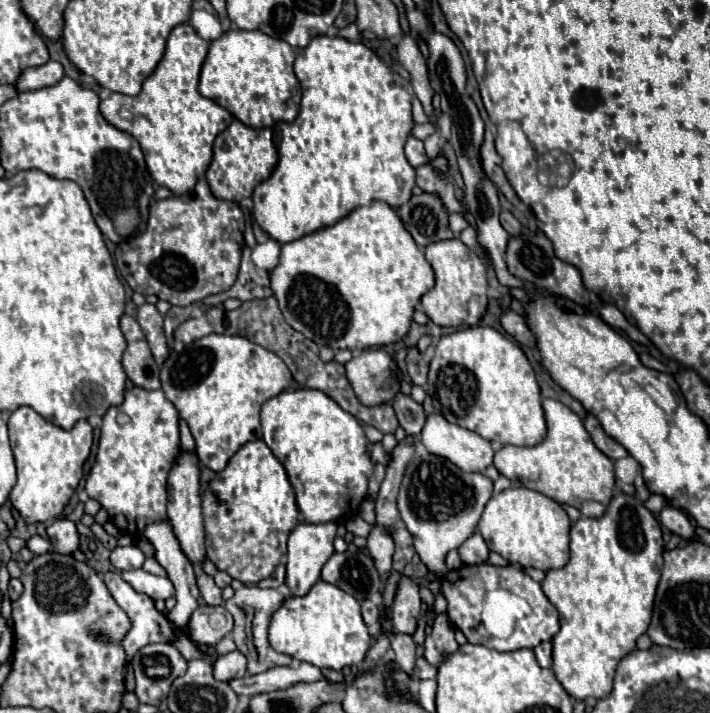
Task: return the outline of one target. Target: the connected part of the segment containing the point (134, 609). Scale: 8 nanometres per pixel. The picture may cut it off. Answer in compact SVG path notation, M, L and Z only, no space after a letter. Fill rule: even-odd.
M106 572L106 574L102 574L102 580L104 580L104 584L108 586L108 590L110 590L112 598L116 600L116 604L118 604L118 606L130 616L130 620L132 620L132 630L130 630L130 632L124 636L124 640L122 640L122 646L124 646L124 650L126 650L126 654L128 654L126 670L128 670L128 664L130 664L132 656L134 656L140 648L144 648L144 646L148 646L148 644L154 644L154 642L174 642L174 640L176 640L176 634L174 634L176 628L170 626L168 618L166 618L162 612L156 610L154 602L152 602L148 596L136 592L130 584L126 584L126 582L120 578L118 572Z

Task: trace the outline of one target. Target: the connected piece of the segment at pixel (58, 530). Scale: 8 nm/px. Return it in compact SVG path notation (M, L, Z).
M56 518L52 524L48 524L46 534L60 554L72 554L78 548L78 530L76 524L68 518Z

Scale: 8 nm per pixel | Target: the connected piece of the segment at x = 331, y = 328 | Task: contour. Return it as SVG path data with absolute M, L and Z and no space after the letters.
M384 202L358 206L334 226L326 226L282 244L280 262L270 272L270 288L286 322L318 346L330 346L332 350L366 350L402 340L410 330L416 304L432 286L434 270L424 258L424 250L416 246L412 236L408 236L408 230L394 208Z

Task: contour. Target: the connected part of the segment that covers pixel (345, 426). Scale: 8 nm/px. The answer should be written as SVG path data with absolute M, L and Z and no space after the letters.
M286 390L262 404L262 430L264 442L286 468L288 480L296 494L298 510L302 512L306 524L324 524L354 518L362 500L366 498L368 478L374 472L374 464L370 460L370 454L366 454L370 442L362 430L362 424L352 414L342 410L320 390Z

